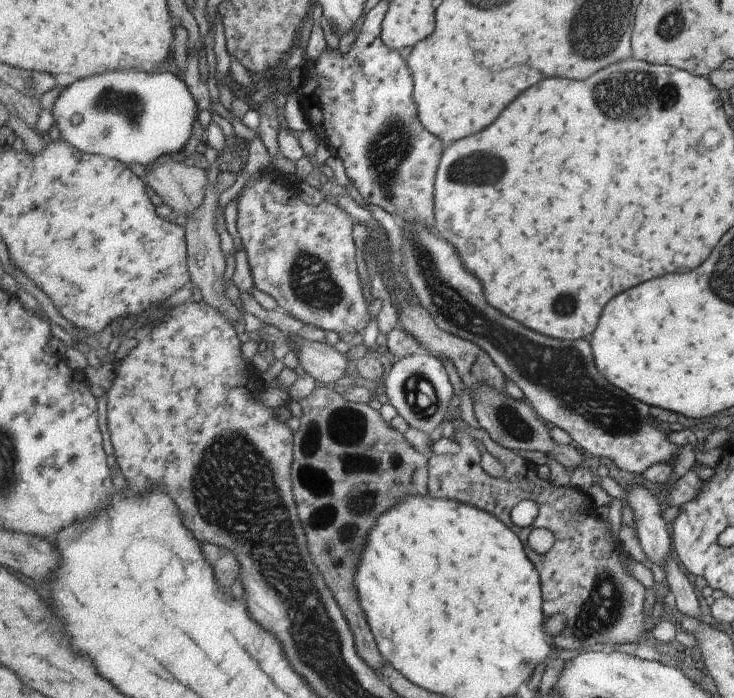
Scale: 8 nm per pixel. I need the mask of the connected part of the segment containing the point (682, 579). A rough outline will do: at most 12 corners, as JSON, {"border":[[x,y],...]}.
{"border":[[673,558],[662,567],[678,612],[698,619],[697,587]]}

